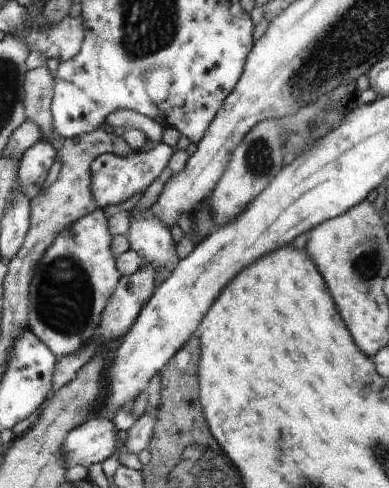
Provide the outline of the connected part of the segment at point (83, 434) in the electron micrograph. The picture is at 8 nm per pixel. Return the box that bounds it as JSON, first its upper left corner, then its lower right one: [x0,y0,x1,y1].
[64,416,118,468]

